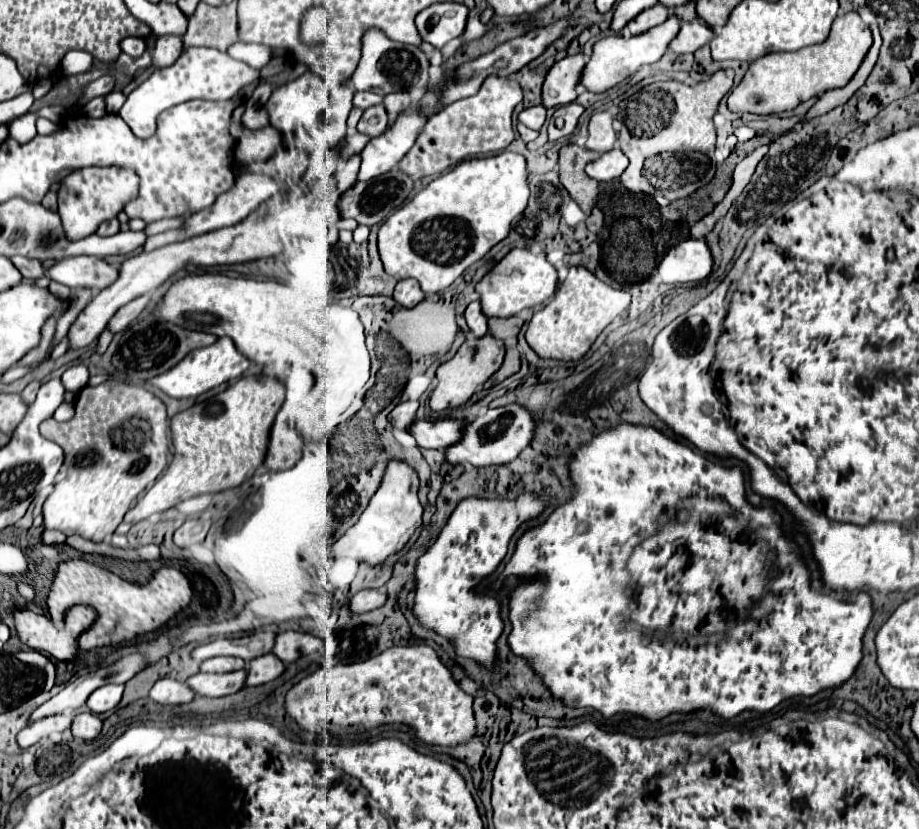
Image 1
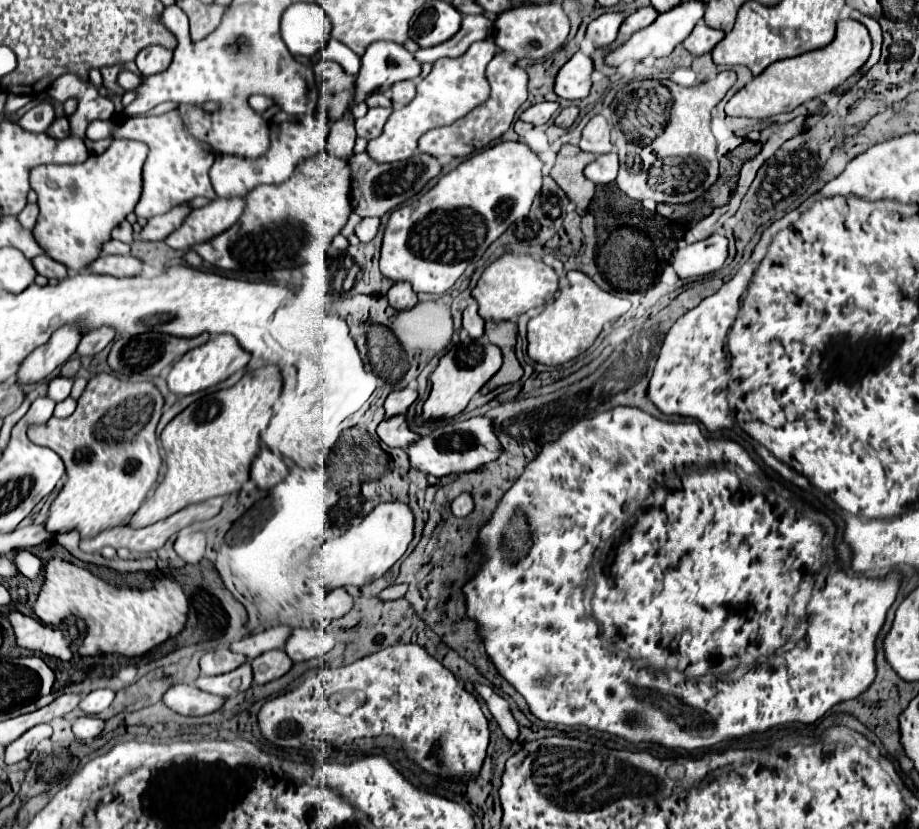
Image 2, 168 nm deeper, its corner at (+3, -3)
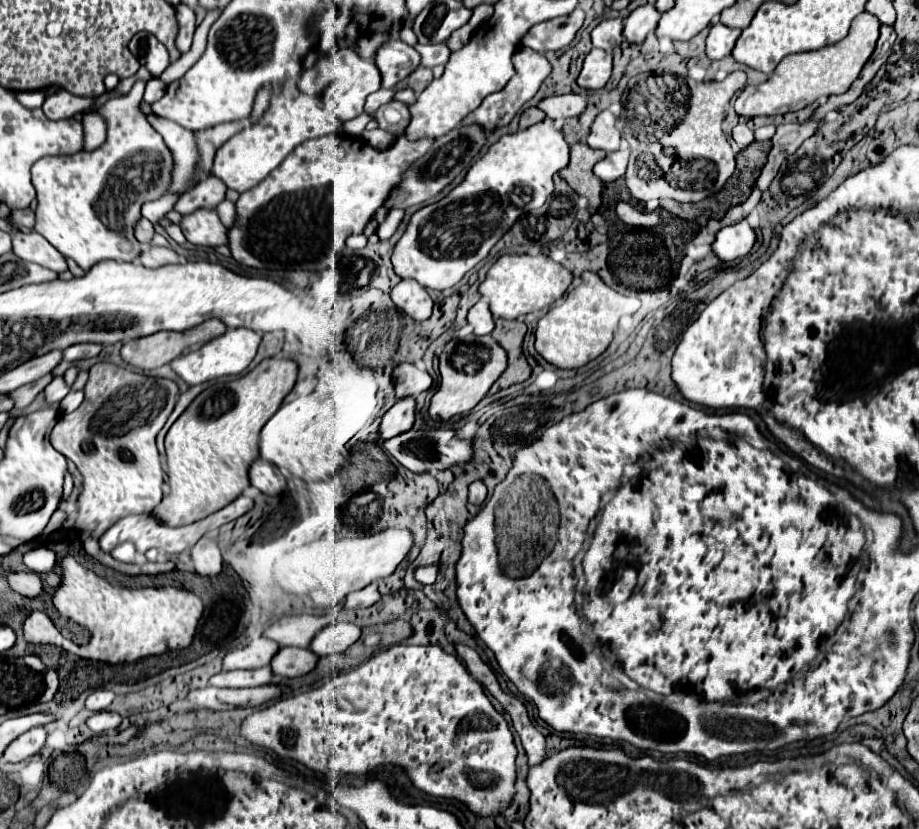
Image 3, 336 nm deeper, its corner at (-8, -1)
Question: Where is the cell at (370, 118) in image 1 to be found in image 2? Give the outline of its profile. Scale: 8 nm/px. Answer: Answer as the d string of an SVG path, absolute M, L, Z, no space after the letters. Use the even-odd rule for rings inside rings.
M375 107L375 109L369 109L365 117L361 119L355 119L355 129L357 129L357 135L363 137L363 139L375 139L381 135L383 131L383 125L385 121L389 119L393 109L385 109L385 107Z

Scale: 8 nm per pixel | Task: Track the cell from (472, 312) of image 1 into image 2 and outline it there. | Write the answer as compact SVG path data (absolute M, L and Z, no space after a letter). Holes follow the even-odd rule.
M469 305L463 311L463 329L469 333L469 337L479 339L483 335L483 319L477 313L477 305Z

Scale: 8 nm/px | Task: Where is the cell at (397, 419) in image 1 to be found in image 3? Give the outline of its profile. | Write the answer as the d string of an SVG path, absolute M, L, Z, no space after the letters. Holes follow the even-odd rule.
M400 363L392 371L392 383L398 399L416 397L432 385L432 377L412 363Z

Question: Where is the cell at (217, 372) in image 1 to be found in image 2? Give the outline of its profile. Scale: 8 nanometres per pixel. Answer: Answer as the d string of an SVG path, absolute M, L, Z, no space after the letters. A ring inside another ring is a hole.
M217 335L213 339L209 339L205 345L201 347L195 347L191 351L187 351L167 373L167 385L169 385L169 391L179 395L179 397L185 397L185 395L191 395L191 393L197 393L197 391L203 391L207 387L213 387L225 379L229 379L233 373L237 373L239 369L243 369L247 363L249 363L249 353L243 351L239 347L239 343L235 341L235 337L231 335Z

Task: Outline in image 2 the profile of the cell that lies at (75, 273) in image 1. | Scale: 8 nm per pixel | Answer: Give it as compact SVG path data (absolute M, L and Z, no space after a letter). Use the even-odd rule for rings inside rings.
M101 255L85 271L93 275L111 275L111 277L137 277L141 273L141 261L131 255Z

